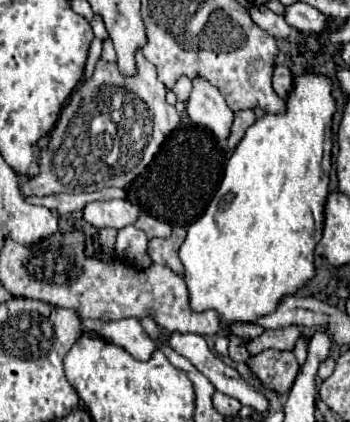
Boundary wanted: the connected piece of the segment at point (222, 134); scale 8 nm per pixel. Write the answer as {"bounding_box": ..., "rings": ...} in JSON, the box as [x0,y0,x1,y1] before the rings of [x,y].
{"bounding_box":[186,79,234,139],"rings":[[[194,79],[192,95],[186,103],[186,111],[196,125],[210,129],[218,139],[230,137],[234,111],[226,105],[220,91],[204,79]]]}

